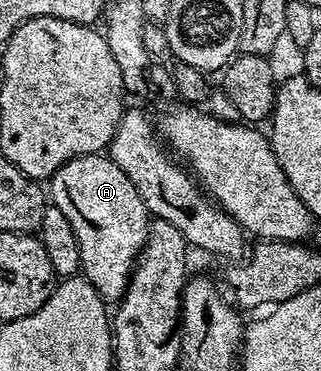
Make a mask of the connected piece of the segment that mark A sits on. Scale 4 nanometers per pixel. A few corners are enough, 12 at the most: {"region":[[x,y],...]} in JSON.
{"region":[[110,155],[49,181],[81,275],[117,302],[147,237],[137,186]]}

